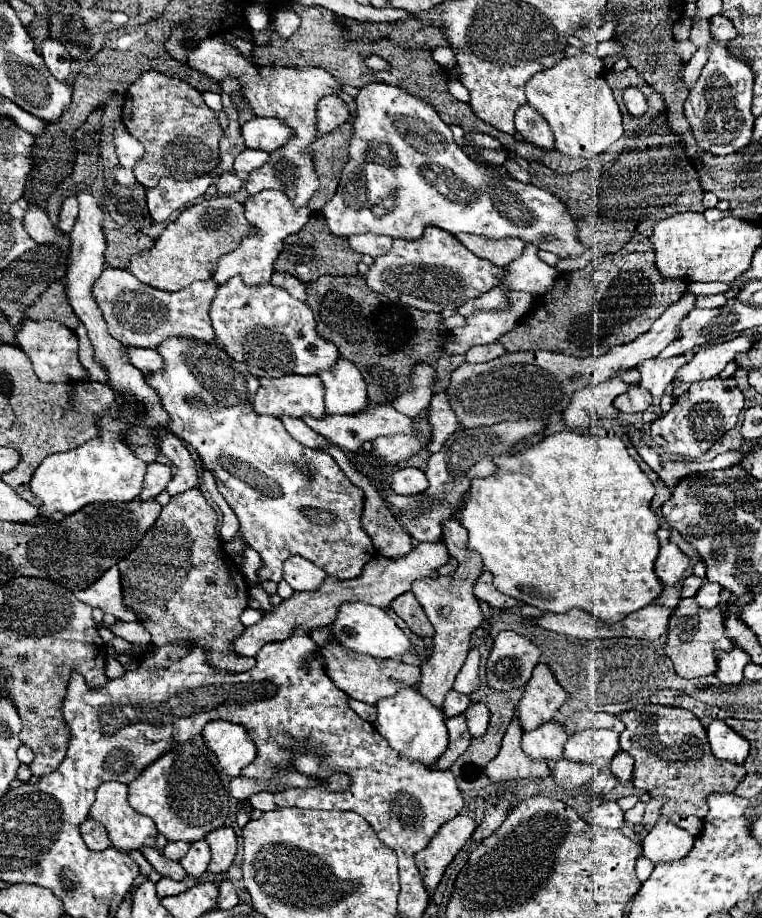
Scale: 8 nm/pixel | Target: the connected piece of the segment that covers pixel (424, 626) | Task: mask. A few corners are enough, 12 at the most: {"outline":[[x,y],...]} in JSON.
{"outline":[[411,591],[399,595],[391,609],[415,635],[433,637],[433,625]]}

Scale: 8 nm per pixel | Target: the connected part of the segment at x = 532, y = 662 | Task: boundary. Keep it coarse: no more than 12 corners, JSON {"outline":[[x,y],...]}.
{"outline":[[501,631],[487,659],[487,685],[523,687],[541,651]]}

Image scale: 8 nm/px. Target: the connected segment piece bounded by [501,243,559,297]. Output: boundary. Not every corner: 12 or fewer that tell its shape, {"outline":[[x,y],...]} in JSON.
{"outline":[[527,243],[503,267],[501,287],[540,297],[559,276]]}

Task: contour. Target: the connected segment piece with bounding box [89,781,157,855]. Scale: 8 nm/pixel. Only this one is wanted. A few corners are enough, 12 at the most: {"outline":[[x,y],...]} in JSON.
{"outline":[[101,783],[89,813],[111,847],[155,847],[155,823],[133,811],[129,787]]}

